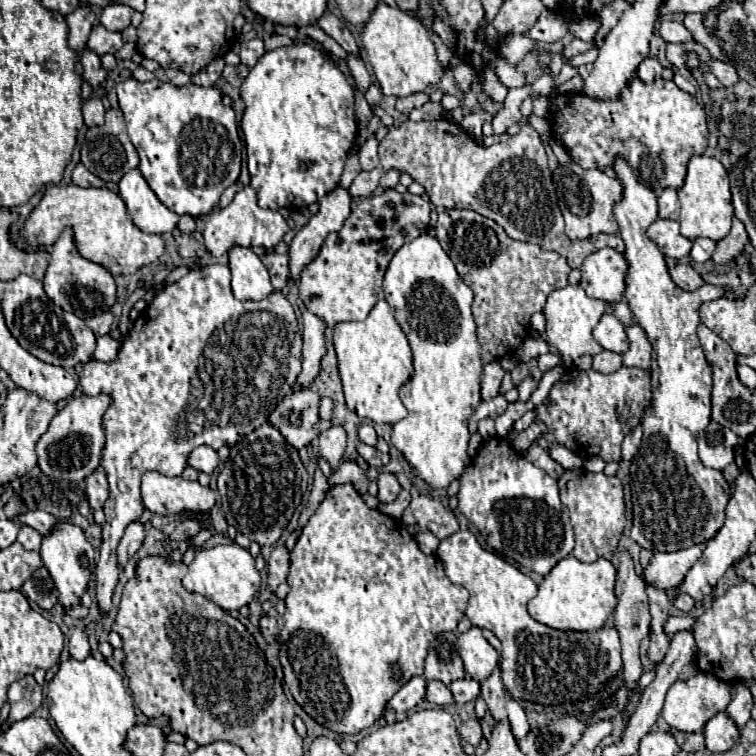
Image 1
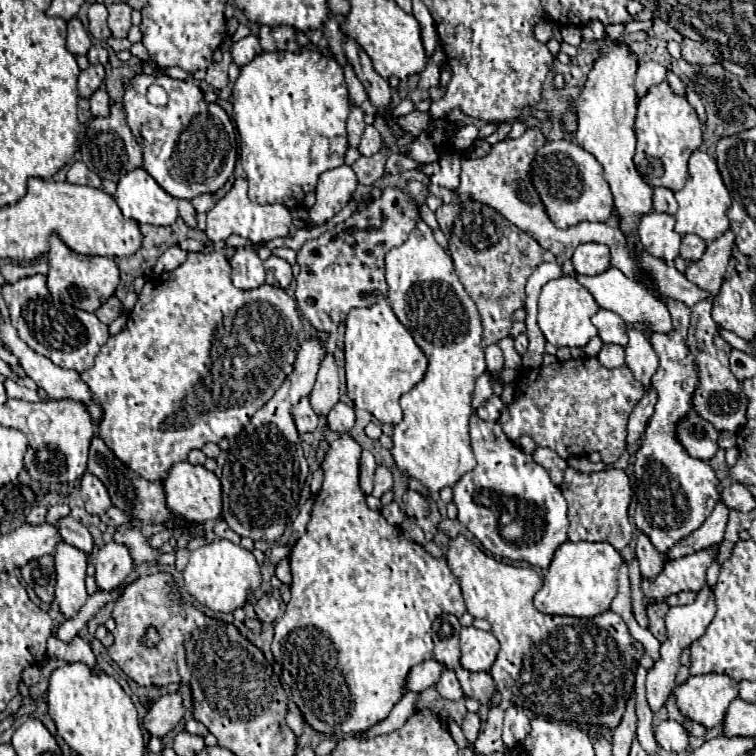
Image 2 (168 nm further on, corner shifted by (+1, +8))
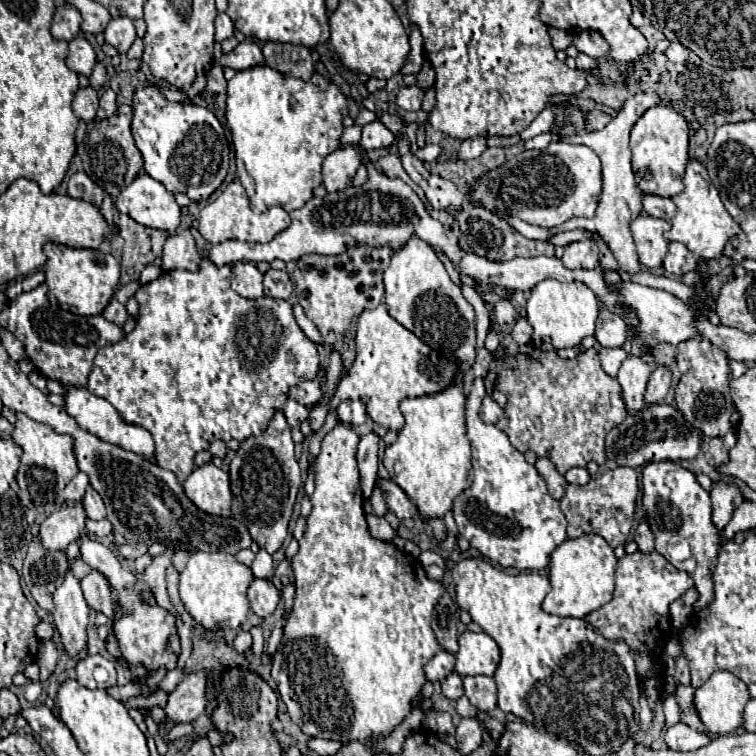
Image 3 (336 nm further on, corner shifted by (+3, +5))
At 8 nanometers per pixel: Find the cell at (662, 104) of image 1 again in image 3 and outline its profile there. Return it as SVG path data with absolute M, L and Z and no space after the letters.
M654 105L636 121L630 133L632 171L644 193L660 197L676 197L682 191L682 175L688 163L688 121L666 105Z

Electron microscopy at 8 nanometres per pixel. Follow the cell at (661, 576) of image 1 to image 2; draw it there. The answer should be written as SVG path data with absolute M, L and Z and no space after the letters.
M718 502L714 506L714 512L706 518L706 522L702 524L700 530L692 532L688 538L680 540L668 554L666 558L680 558L686 554L694 554L698 550L706 550L712 548L716 544L722 542L724 538L724 530L726 530L726 522L728 522L728 512L730 508L724 502Z

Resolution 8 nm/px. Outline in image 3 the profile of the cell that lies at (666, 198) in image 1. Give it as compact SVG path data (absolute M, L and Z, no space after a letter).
M644 195L644 211L652 217L660 217L660 219L666 219L670 221L672 215L676 213L676 205L672 199L668 197L658 197L658 195Z

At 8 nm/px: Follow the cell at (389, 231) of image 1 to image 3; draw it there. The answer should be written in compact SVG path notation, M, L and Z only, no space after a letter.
M352 245L340 255L304 255L296 261L294 269L294 293L296 303L302 305L306 317L320 331L324 345L334 345L342 341L352 317L360 315L366 309L376 309L384 297L382 275L390 265L392 247L368 247Z

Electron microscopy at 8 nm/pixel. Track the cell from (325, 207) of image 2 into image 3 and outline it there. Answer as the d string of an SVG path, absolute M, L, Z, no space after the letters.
M346 145L340 151L334 151L332 155L328 155L328 159L324 159L324 165L322 165L324 189L328 193L336 193L336 191L344 191L344 189L352 187L352 179L356 175L356 169L360 167L360 163L380 159L384 153L388 153L388 151L376 149L376 151L366 153L352 145Z

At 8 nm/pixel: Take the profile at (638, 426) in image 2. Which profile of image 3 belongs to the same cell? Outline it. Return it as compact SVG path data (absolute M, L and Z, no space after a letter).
M658 367L648 381L648 389L644 393L644 403L648 405L658 405L664 403L664 397L670 389L670 369L668 367Z

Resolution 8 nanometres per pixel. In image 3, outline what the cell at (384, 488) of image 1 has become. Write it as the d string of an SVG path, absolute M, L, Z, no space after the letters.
M374 487L372 491L372 497L370 497L370 503L372 503L372 509L374 509L374 515L384 515L386 513L386 501L384 501L384 491L378 487Z

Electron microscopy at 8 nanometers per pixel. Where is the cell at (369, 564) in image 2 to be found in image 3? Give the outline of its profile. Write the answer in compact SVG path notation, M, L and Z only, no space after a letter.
M336 425L324 439L322 439L322 451L316 457L316 489L312 495L312 513L308 515L308 529L304 537L300 539L300 549L292 557L292 571L294 571L294 585L296 585L296 597L294 597L294 607L290 611L290 617L284 627L282 641L272 655L272 679L278 685L278 693L282 701L288 707L290 719L308 735L308 737L322 737L322 739L334 739L334 741L368 741L372 737L380 739L388 735L404 717L410 715L412 703L418 699L422 685L426 683L424 677L424 665L428 659L432 659L440 647L436 643L436 637L430 629L432 621L432 611L434 605L440 601L440 597L446 593L444 585L440 581L434 581L426 575L422 563L418 563L412 555L406 551L398 549L396 545L388 541L374 539L370 535L366 515L362 511L362 491L360 491L360 475L358 475L358 465L356 465L356 447L358 447L360 437L354 433L354 429L348 429L344 425Z

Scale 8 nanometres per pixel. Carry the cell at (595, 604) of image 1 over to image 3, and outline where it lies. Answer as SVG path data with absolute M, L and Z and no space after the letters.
M582 535L578 539L566 539L550 555L550 593L546 595L542 609L546 613L562 617L586 617L594 609L600 609L612 599L614 571L618 559L612 547L600 535Z

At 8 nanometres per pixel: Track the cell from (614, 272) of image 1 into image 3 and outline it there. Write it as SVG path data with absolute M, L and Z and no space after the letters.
M580 241L580 243L570 243L564 249L562 263L568 269L596 269L600 261L600 249L594 241Z

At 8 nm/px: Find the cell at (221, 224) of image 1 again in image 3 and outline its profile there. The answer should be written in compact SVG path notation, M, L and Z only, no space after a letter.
M232 181L224 191L222 195L212 201L210 205L206 205L202 211L200 211L200 225L198 225L198 231L200 235L210 241L212 245L218 245L222 241L228 241L228 239L236 239L236 241L250 241L250 243L266 243L270 239L274 239L278 233L282 233L288 225L290 225L290 217L288 213L282 209L282 207L270 207L266 213L260 213L256 215L250 207L248 207L248 197L246 197L246 191L244 187L240 185L240 181Z

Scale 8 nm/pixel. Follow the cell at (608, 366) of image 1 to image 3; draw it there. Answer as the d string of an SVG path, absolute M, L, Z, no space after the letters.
M602 349L600 353L598 353L598 357L600 357L600 363L602 363L602 369L610 375L610 377L614 377L616 373L618 373L618 369L620 369L620 363L626 359L626 351L624 349Z

